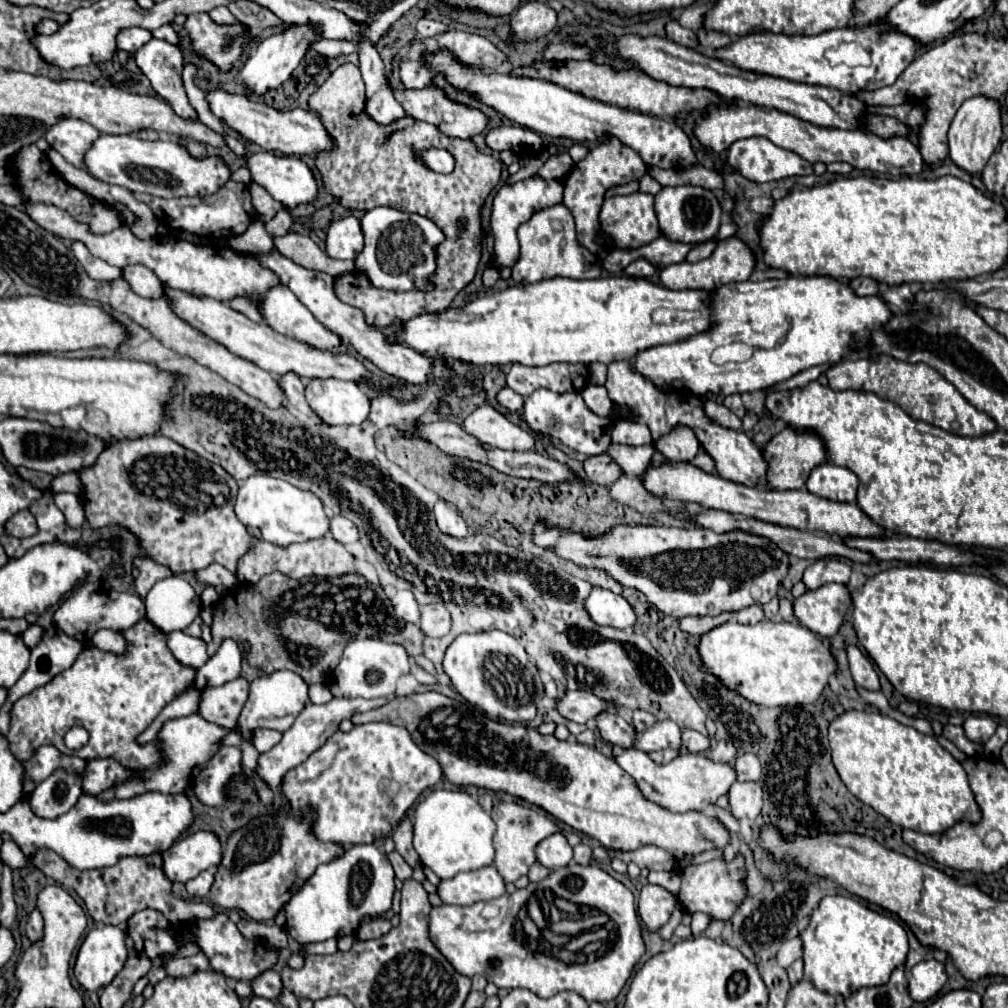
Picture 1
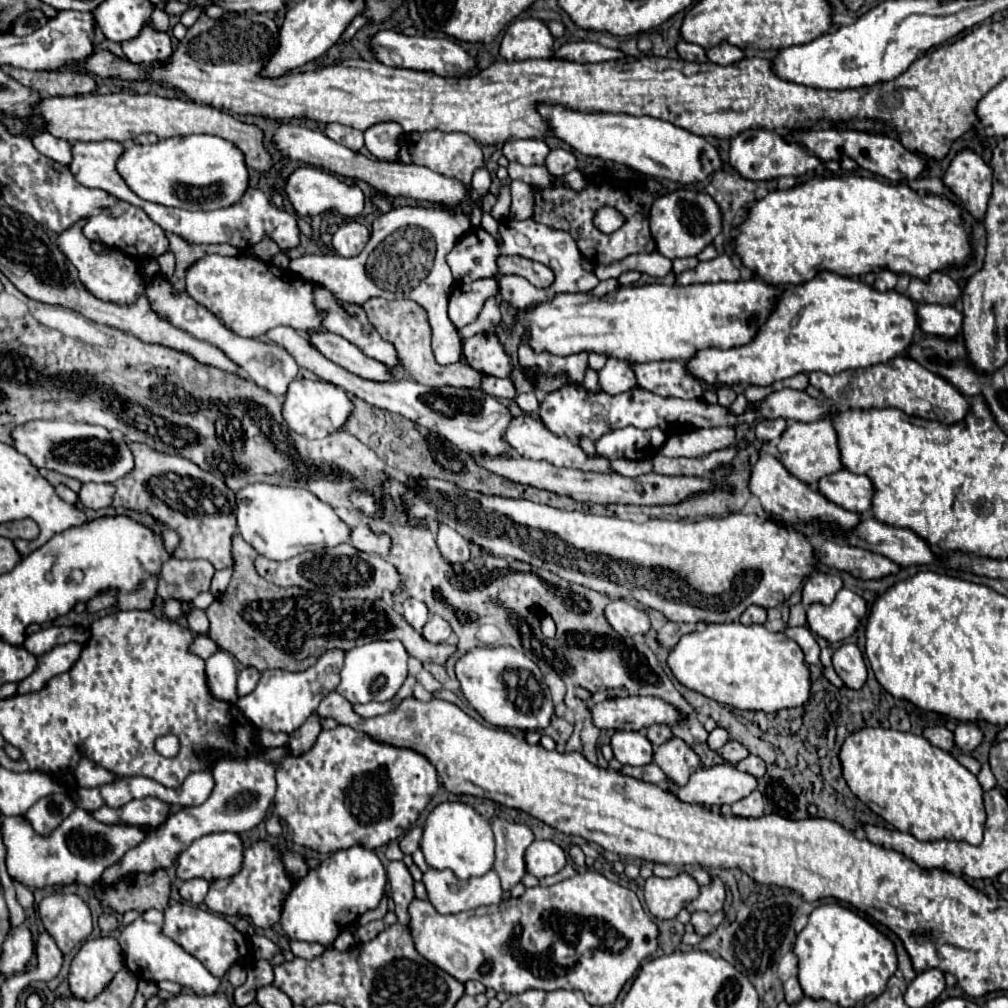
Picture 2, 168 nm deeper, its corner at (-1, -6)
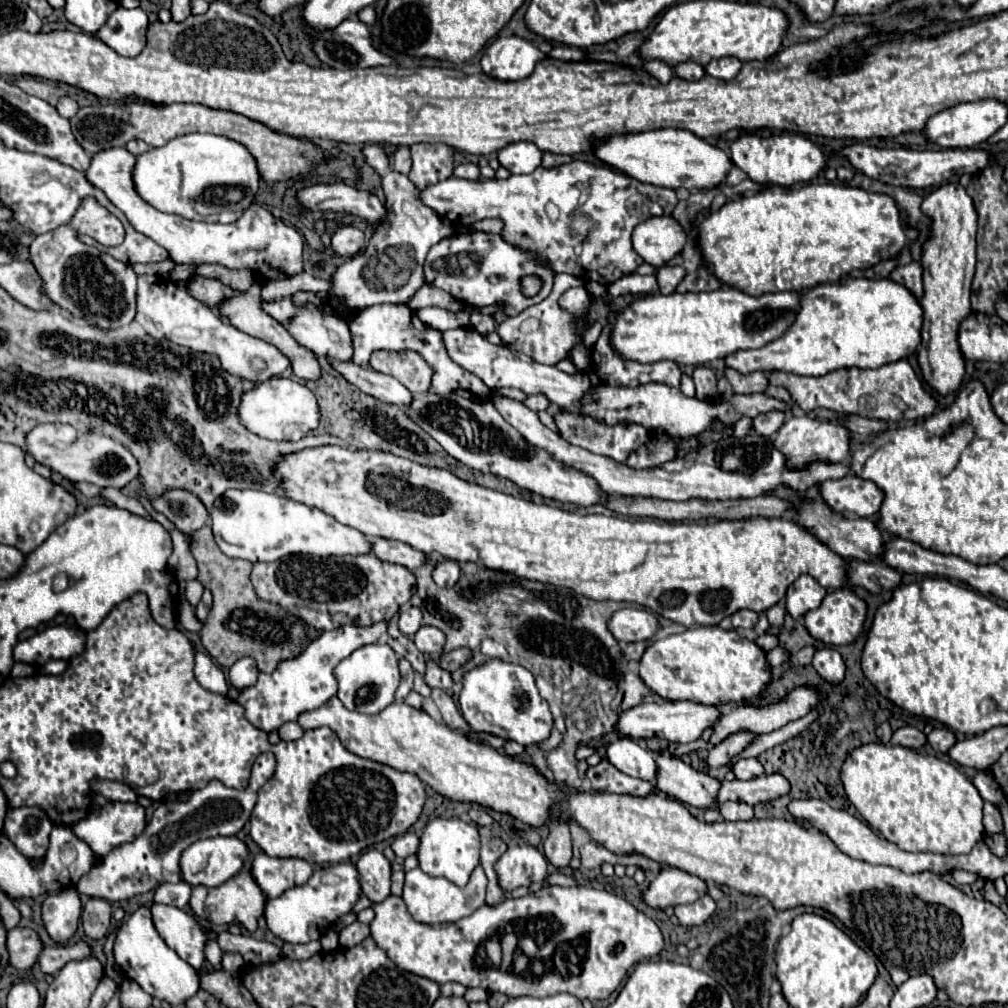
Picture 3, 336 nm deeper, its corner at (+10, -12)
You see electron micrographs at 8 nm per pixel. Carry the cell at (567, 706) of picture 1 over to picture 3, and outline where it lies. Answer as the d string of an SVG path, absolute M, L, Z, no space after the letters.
M641 702L629 710L623 710L617 716L615 730L623 736L629 736L633 740L641 738L665 738L669 742L693 742L701 736L701 732L709 726L715 724L719 718L717 706L703 706L703 704L693 704L693 702L665 702L665 704L655 704L655 702Z

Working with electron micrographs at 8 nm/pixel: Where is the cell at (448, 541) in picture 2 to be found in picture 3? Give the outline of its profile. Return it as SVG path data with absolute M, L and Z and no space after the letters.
M443 560L443 562L435 564L433 580L439 586L451 586L459 580L459 574L461 574L461 570L459 570L459 564L455 560Z

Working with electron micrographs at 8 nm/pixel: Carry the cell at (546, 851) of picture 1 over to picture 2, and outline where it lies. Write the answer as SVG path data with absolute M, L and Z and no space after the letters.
M534 840L526 850L526 872L544 878L560 872L566 864L564 850L550 840Z

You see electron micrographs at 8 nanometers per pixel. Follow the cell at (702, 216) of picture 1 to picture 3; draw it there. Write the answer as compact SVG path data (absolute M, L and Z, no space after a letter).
M651 216L637 224L633 232L635 252L655 268L673 260L687 242L689 236L673 216Z

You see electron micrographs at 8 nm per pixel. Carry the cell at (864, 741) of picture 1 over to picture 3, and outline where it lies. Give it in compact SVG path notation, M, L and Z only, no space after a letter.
M881 742L861 744L853 748L843 760L841 782L849 802L869 822L869 826L889 842L895 842L905 852L969 854L975 842L985 836L985 828L981 822L983 798L959 768L935 756Z

